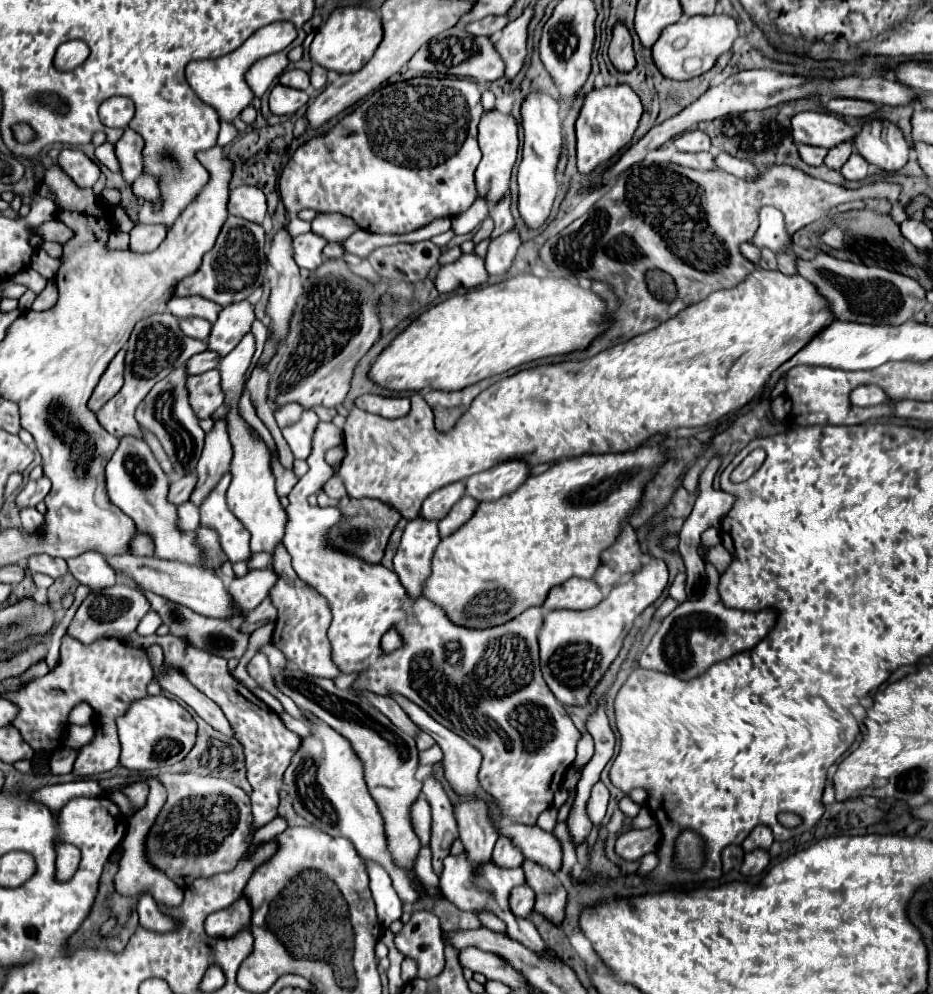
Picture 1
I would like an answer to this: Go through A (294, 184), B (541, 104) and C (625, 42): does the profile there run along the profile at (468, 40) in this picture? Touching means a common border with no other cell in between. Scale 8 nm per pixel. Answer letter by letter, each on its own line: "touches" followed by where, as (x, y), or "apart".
A: touches (450, 75)
B: apart
C: apart

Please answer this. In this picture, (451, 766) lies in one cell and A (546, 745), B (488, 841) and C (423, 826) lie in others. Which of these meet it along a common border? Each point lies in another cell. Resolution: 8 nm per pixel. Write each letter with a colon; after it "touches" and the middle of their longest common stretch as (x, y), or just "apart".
A: touches (448, 730)
B: touches (469, 798)
C: apart

